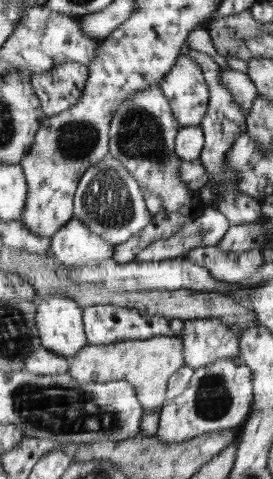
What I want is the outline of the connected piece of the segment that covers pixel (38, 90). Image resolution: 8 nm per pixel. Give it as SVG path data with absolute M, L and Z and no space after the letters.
M65 62L42 74L30 75L34 94L46 116L58 115L74 106L81 97L89 69L77 62Z

